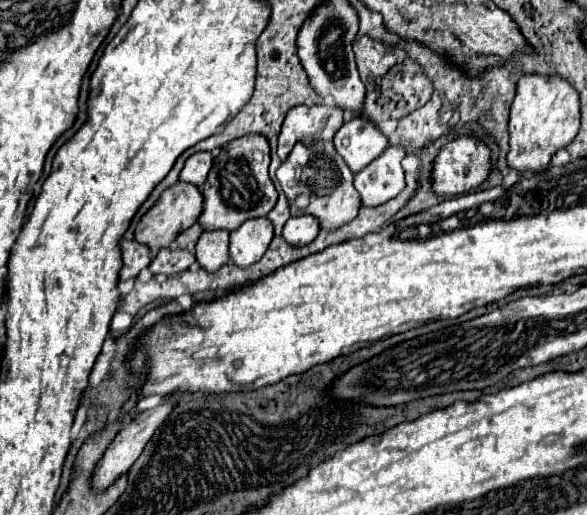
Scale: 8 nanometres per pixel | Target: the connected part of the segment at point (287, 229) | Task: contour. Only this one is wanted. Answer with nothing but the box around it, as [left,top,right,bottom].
[282,215,320,245]

